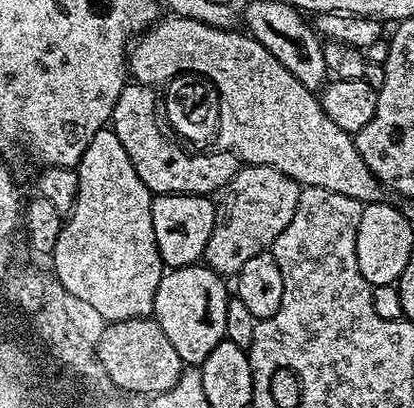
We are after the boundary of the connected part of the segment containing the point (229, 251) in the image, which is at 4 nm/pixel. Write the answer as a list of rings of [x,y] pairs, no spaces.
[[[266,165],[241,166],[215,200],[214,233],[210,233],[210,241],[206,241],[203,262],[221,277],[239,275],[250,257],[269,250],[278,233],[290,225],[294,209],[298,209],[301,190],[299,183],[278,169]]]

